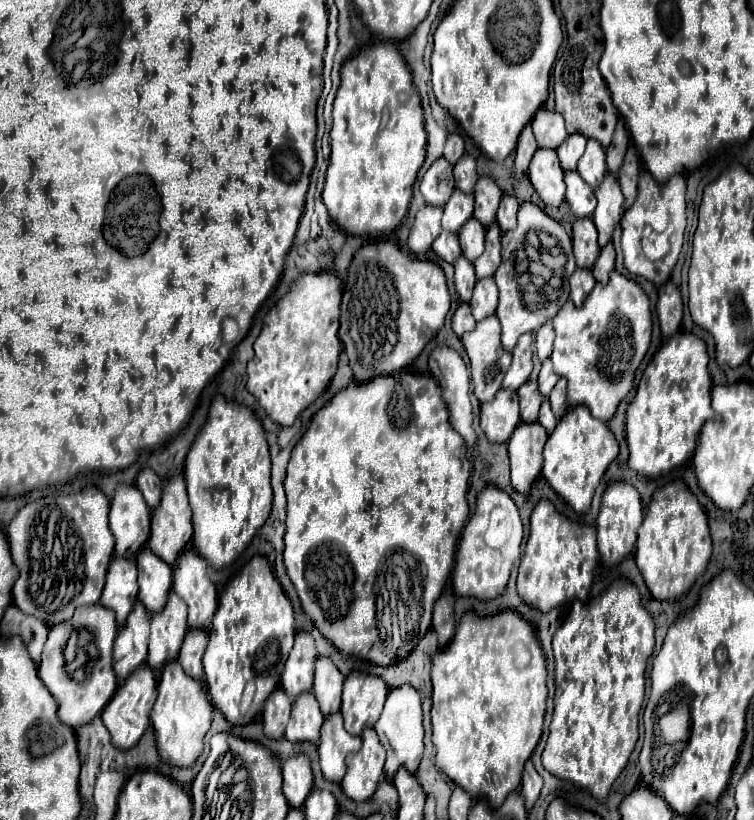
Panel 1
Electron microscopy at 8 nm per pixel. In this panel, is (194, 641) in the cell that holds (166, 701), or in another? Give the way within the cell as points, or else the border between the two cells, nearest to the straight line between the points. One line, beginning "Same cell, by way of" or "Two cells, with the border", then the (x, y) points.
Two cells, with the border (176, 661), (179, 661), (179, 664), (181, 664), (181, 666), (184, 668), (184, 671), (189, 676), (192, 676), (195, 680), (203, 680)

